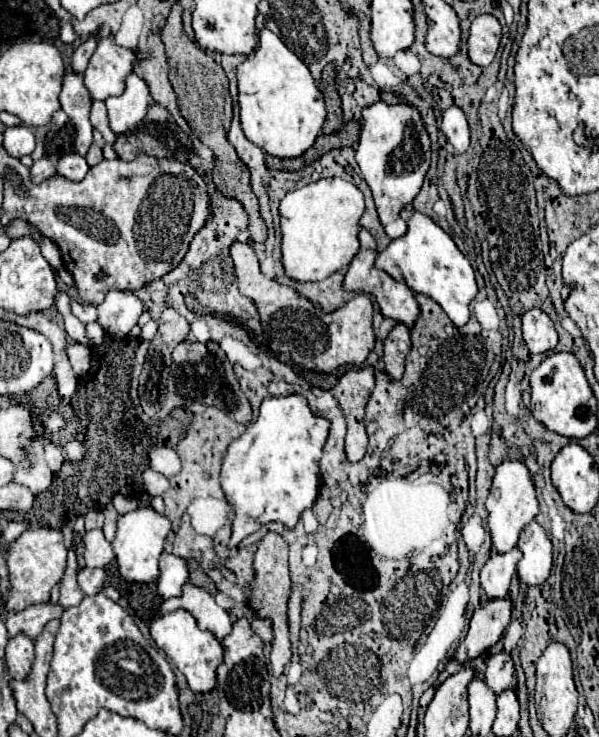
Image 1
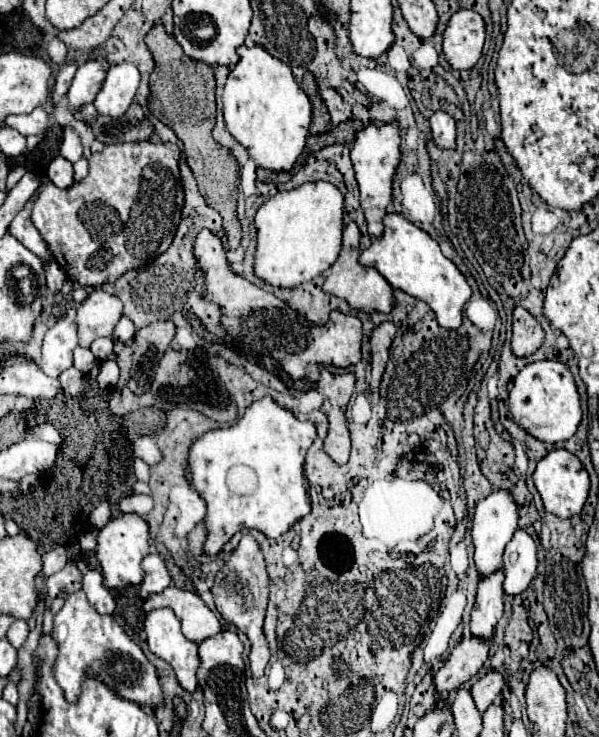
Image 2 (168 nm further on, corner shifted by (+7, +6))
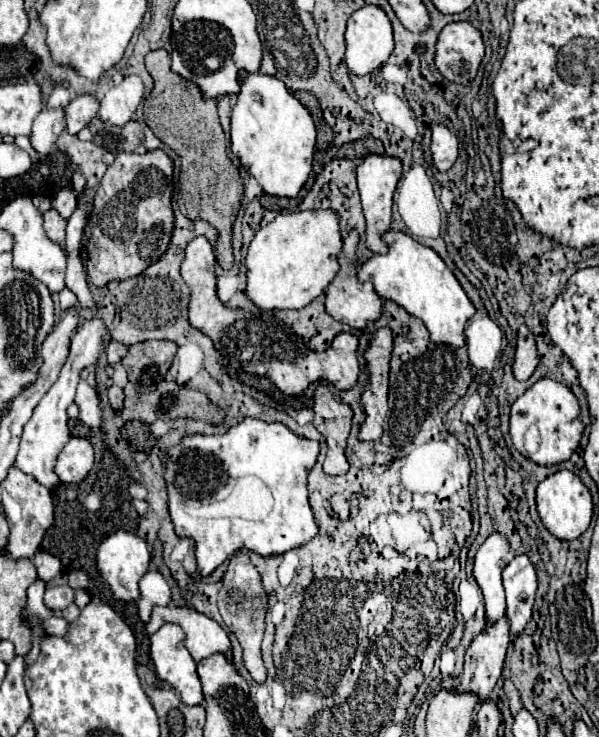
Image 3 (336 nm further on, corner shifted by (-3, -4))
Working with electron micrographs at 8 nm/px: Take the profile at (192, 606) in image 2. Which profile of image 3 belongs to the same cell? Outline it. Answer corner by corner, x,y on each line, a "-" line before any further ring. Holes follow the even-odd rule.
154,606
152,618
146,624
148,634
154,634
164,622
180,624
186,632
186,640
182,642
192,658
196,662
208,658
210,654
230,652
230,640
228,634
206,614
200,614
198,610
186,608
186,606

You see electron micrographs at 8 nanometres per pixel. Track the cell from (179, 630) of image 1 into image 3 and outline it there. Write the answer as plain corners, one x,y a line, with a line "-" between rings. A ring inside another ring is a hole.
168,622
150,638
150,656
158,678
170,682
180,692
180,700
184,704
196,706
204,702
204,694
196,674
196,662
188,650
180,646
182,640
184,630

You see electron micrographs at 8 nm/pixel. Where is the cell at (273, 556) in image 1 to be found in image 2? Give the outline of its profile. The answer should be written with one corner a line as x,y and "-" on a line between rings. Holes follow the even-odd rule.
244,534
238,542
238,546
232,550
230,558
222,566
222,570
216,574
212,594
216,602
216,610
220,616
236,626
240,632
244,632
252,644
250,654
248,654
248,666
256,678
264,676
264,668
270,660
270,650
268,642
262,634
262,624
264,624
264,614
266,614
266,604
268,604
268,572
264,564
264,556
256,544
256,540
250,534

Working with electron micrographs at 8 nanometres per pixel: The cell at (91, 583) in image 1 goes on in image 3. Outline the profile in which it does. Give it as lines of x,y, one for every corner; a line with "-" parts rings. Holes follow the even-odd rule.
56,586
56,588
46,588
44,602
50,610
64,610
74,602
76,592
70,586

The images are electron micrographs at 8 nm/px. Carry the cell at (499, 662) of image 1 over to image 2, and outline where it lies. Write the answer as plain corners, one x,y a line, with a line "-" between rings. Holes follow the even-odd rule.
490,670
484,678
480,678
472,688
470,688
470,694
472,694
472,700
478,708
480,714
486,712
486,708
490,704
496,702
496,698
500,696
504,688
504,678
496,672
496,670

